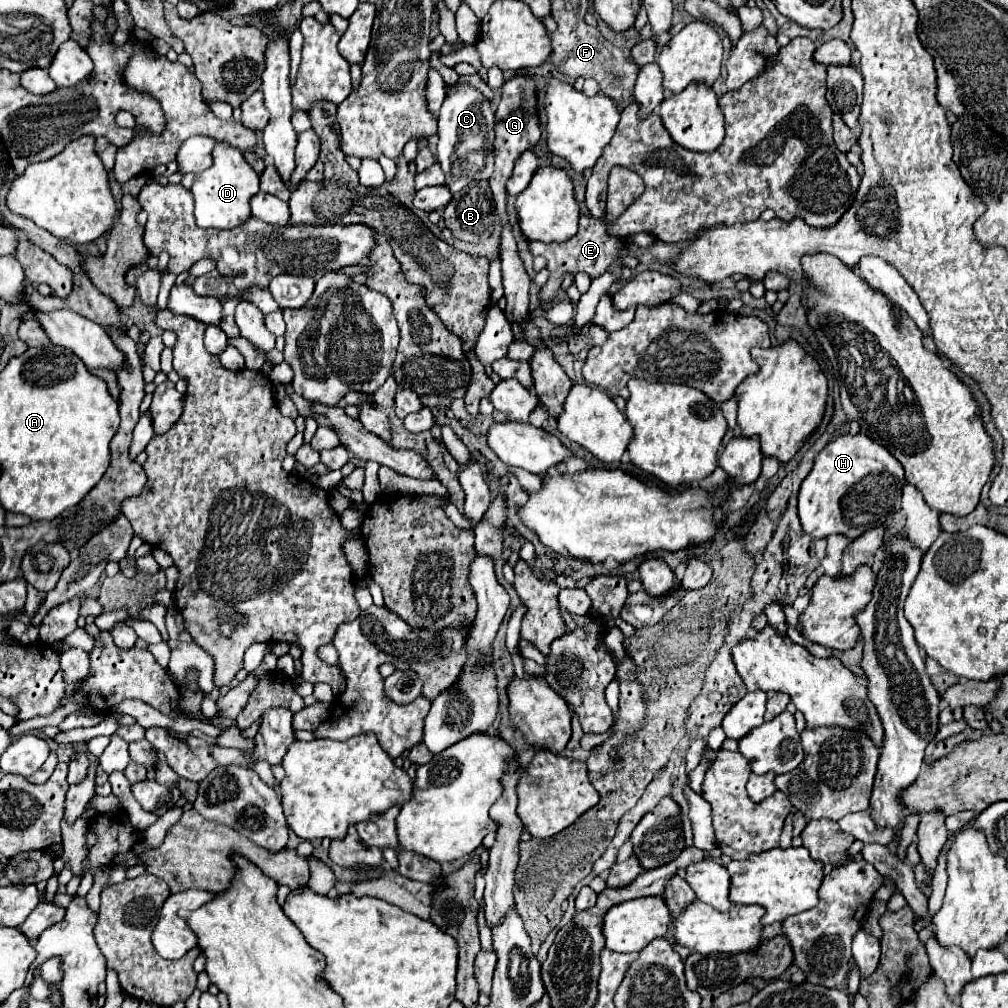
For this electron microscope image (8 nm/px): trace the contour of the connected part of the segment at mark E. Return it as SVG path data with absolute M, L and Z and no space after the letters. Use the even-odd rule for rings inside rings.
M580 217L580 229L574 237L570 237L568 241L564 243L528 243L532 255L542 255L546 257L548 261L548 271L550 271L550 279L546 281L546 285L542 287L540 291L540 297L544 301L552 301L558 291L560 291L560 285L562 285L562 277L566 273L578 273L578 271L584 271L588 273L592 279L602 275L608 265L616 259L620 259L624 253L622 253L622 241L620 239L614 239L606 233L606 223L608 221L602 221L602 219L596 219L596 217Z

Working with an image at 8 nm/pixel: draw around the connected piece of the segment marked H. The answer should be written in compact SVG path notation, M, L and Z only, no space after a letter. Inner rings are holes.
M838 435L814 459L814 467L800 485L798 517L804 533L822 539L842 533L850 539L860 537L868 529L880 527L888 515L900 509L904 487L902 465L868 435Z

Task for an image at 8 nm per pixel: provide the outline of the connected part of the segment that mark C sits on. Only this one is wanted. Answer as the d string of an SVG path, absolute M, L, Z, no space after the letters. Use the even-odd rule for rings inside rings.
M452 85L446 101L440 109L438 119L438 163L446 175L446 187L450 193L458 193L472 181L488 179L494 169L494 107L488 103L480 91L468 85Z

